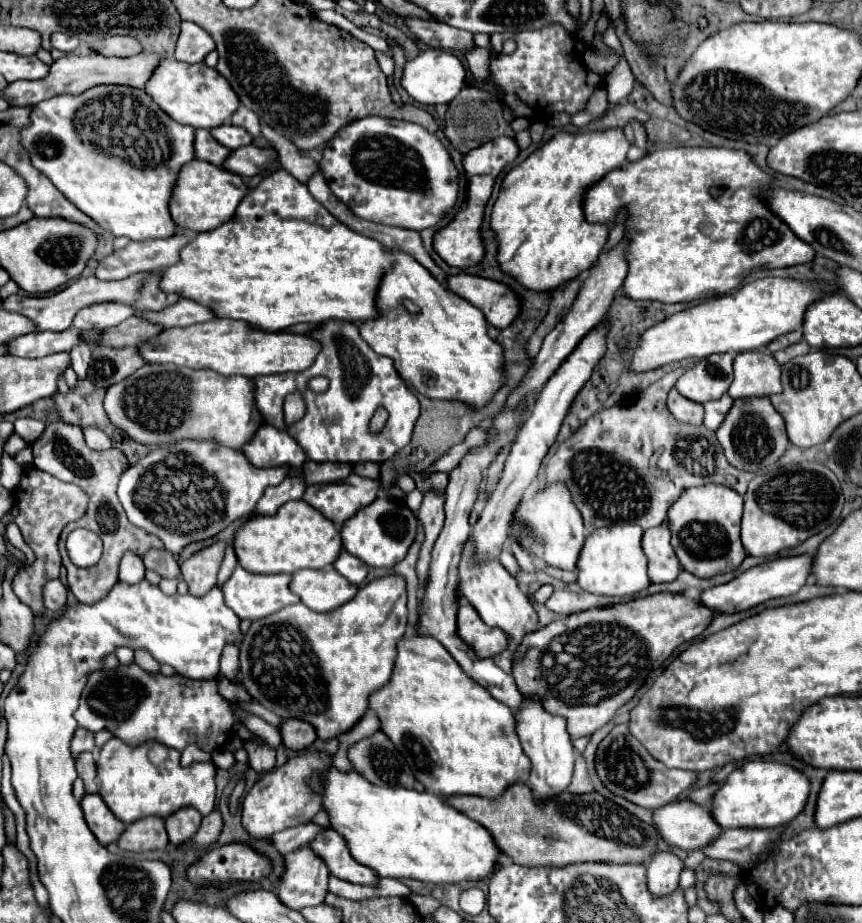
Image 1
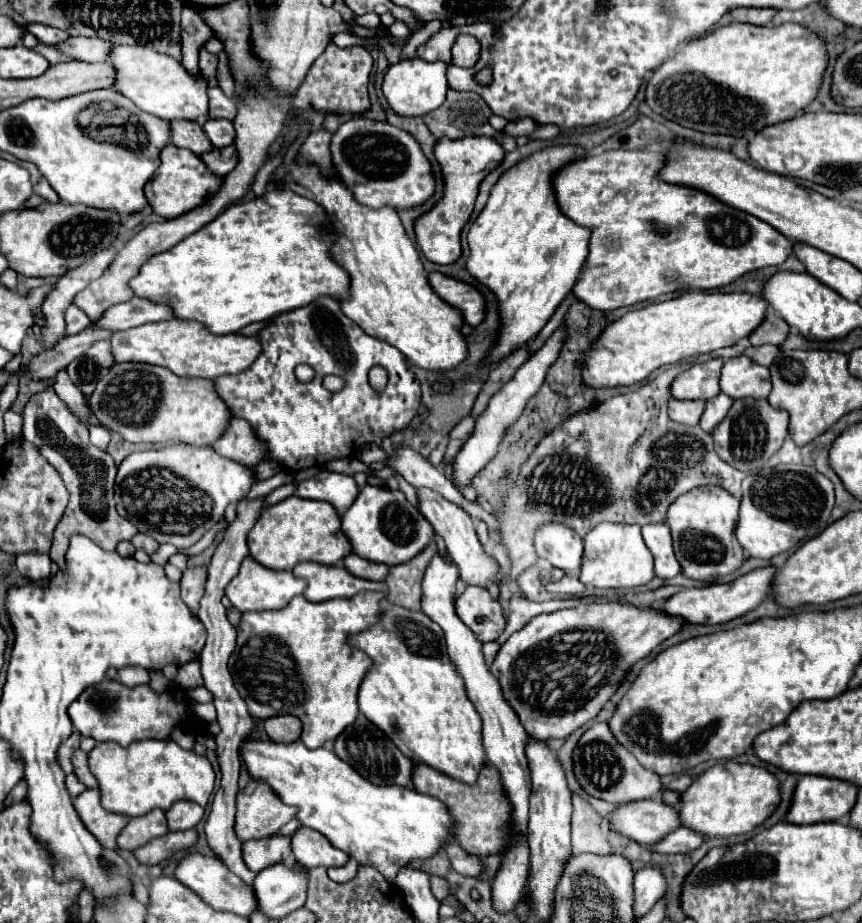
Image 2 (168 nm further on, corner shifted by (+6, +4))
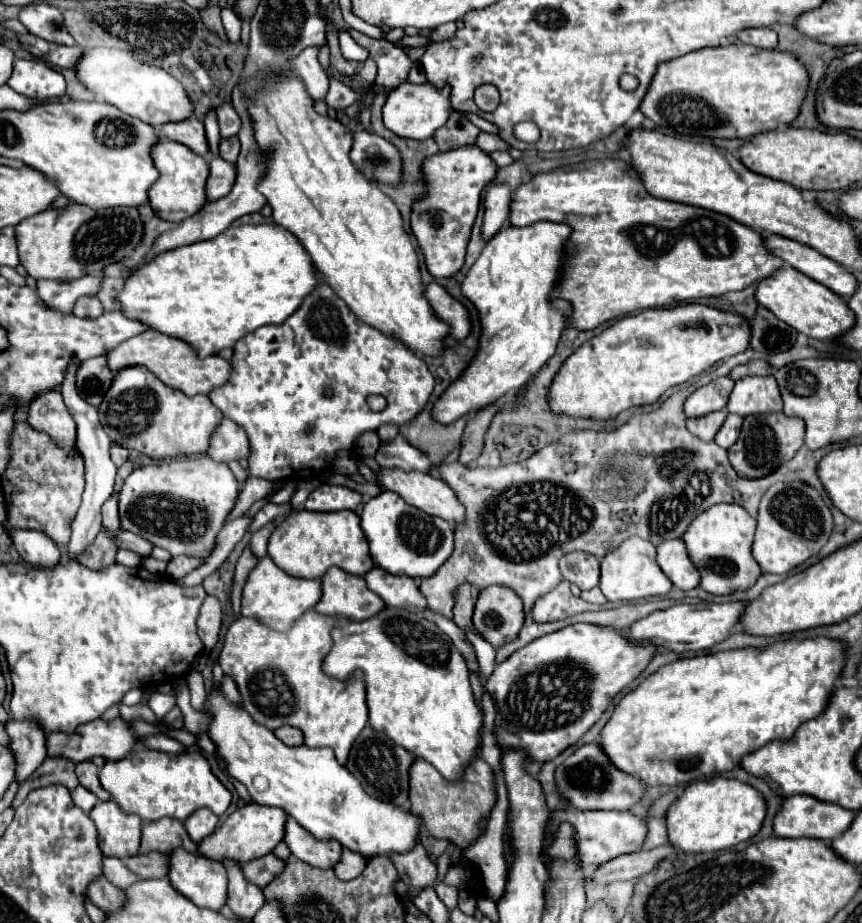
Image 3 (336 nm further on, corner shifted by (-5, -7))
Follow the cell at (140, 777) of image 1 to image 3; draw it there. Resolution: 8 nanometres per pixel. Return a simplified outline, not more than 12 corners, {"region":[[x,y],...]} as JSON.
{"region":[[141,747],[99,779],[123,813],[221,815],[231,793],[203,755]]}

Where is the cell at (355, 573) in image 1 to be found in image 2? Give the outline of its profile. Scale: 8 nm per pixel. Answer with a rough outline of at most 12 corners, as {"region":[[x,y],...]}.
{"region":[[358,554],[346,556],[344,566],[364,580],[384,582],[390,566]]}

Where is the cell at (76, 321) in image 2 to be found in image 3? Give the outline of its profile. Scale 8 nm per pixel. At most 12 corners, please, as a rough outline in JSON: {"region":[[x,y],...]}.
{"region":[[81,297],[73,313],[93,319],[103,313],[97,297]]}

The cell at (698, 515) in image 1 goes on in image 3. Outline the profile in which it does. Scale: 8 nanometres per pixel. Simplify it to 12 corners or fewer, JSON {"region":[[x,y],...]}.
{"region":[[711,505],[685,545],[713,595],[745,591],[761,575],[755,519]]}

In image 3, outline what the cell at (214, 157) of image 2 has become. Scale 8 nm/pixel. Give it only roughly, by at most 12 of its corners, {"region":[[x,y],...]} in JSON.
{"region":[[221,157],[209,161],[207,199],[217,201],[229,193],[237,167]]}

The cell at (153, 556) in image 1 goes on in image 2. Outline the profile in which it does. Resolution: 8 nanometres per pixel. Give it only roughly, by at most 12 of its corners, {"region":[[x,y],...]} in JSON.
{"region":[[140,534],[132,538],[134,548],[148,554],[158,548],[148,534]]}

